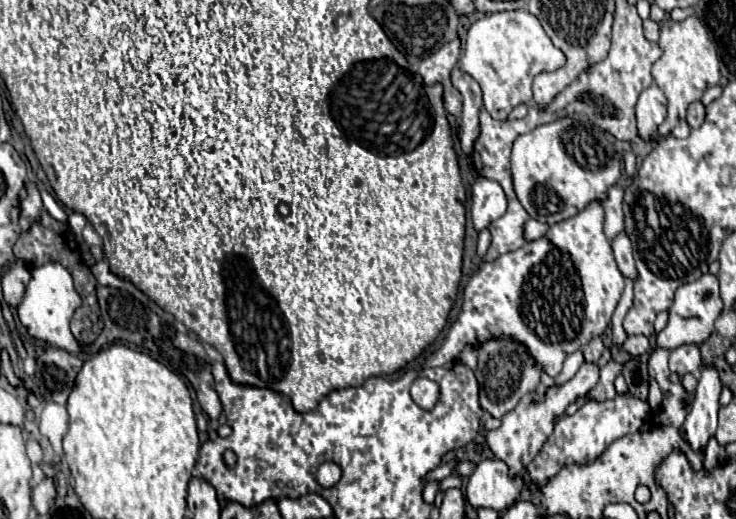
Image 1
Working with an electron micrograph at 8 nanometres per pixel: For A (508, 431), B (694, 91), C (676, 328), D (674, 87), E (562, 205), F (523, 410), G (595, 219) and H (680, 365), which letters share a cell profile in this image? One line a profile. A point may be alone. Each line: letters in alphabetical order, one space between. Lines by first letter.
A F
B D
C
E
G
H

